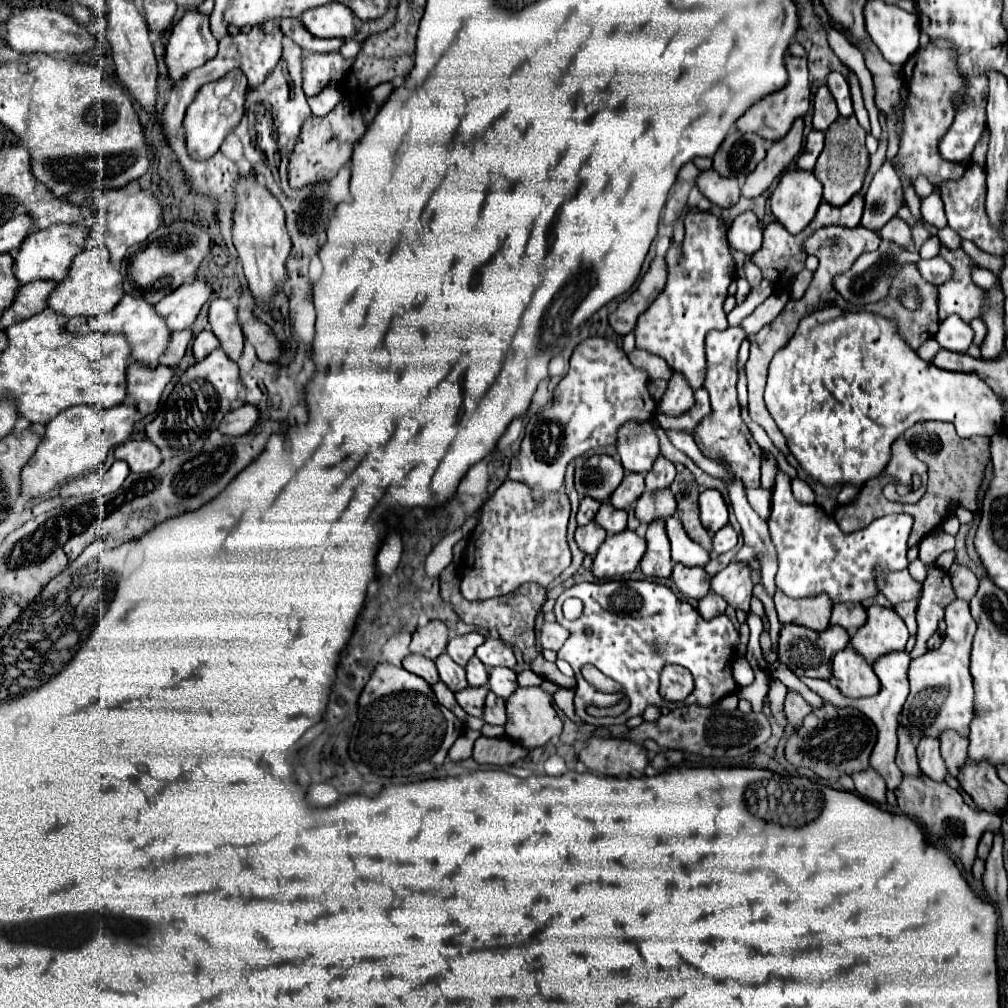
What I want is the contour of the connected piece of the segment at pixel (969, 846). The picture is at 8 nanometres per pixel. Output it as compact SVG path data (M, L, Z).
M920 773L918 777L904 775L900 787L894 793L898 797L900 811L920 821L934 837L944 837L944 845L950 849L952 855L960 857L966 871L972 867L972 861L976 859L976 847L982 833L986 833L988 829L1000 829L1000 815L980 807L970 807L956 789L948 787L946 783L936 783L924 777L924 773Z

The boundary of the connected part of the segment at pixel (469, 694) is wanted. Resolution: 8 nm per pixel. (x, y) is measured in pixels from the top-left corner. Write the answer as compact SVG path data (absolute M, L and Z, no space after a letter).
M482 685L480 689L466 687L466 689L462 689L460 693L456 693L456 701L458 701L458 705L460 705L468 715L480 717L480 715L482 715L482 707L484 707L484 699L486 699L486 693L488 693L488 685Z

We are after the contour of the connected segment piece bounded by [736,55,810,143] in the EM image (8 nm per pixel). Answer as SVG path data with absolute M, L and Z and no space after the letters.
M786 55L786 69L788 69L788 83L780 91L776 91L776 93L764 97L762 101L758 101L756 105L752 105L736 121L736 125L738 125L738 129L742 133L756 133L762 139L766 139L768 143L774 143L774 141L782 139L788 133L788 129L792 127L796 117L804 117L806 115L806 111L810 107L810 79L808 79L806 59L794 57L794 55Z

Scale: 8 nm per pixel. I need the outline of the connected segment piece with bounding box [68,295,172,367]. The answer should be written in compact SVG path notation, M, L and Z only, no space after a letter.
M124 295L122 301L108 313L100 315L100 317L74 317L68 321L68 331L74 333L90 333L90 331L100 331L100 333L122 333L130 345L132 345L132 357L148 367L156 367L160 365L160 355L166 353L172 331L168 329L168 325L164 325L164 317L160 317L154 311L154 305L148 305L148 301L144 301L142 297L136 295Z

